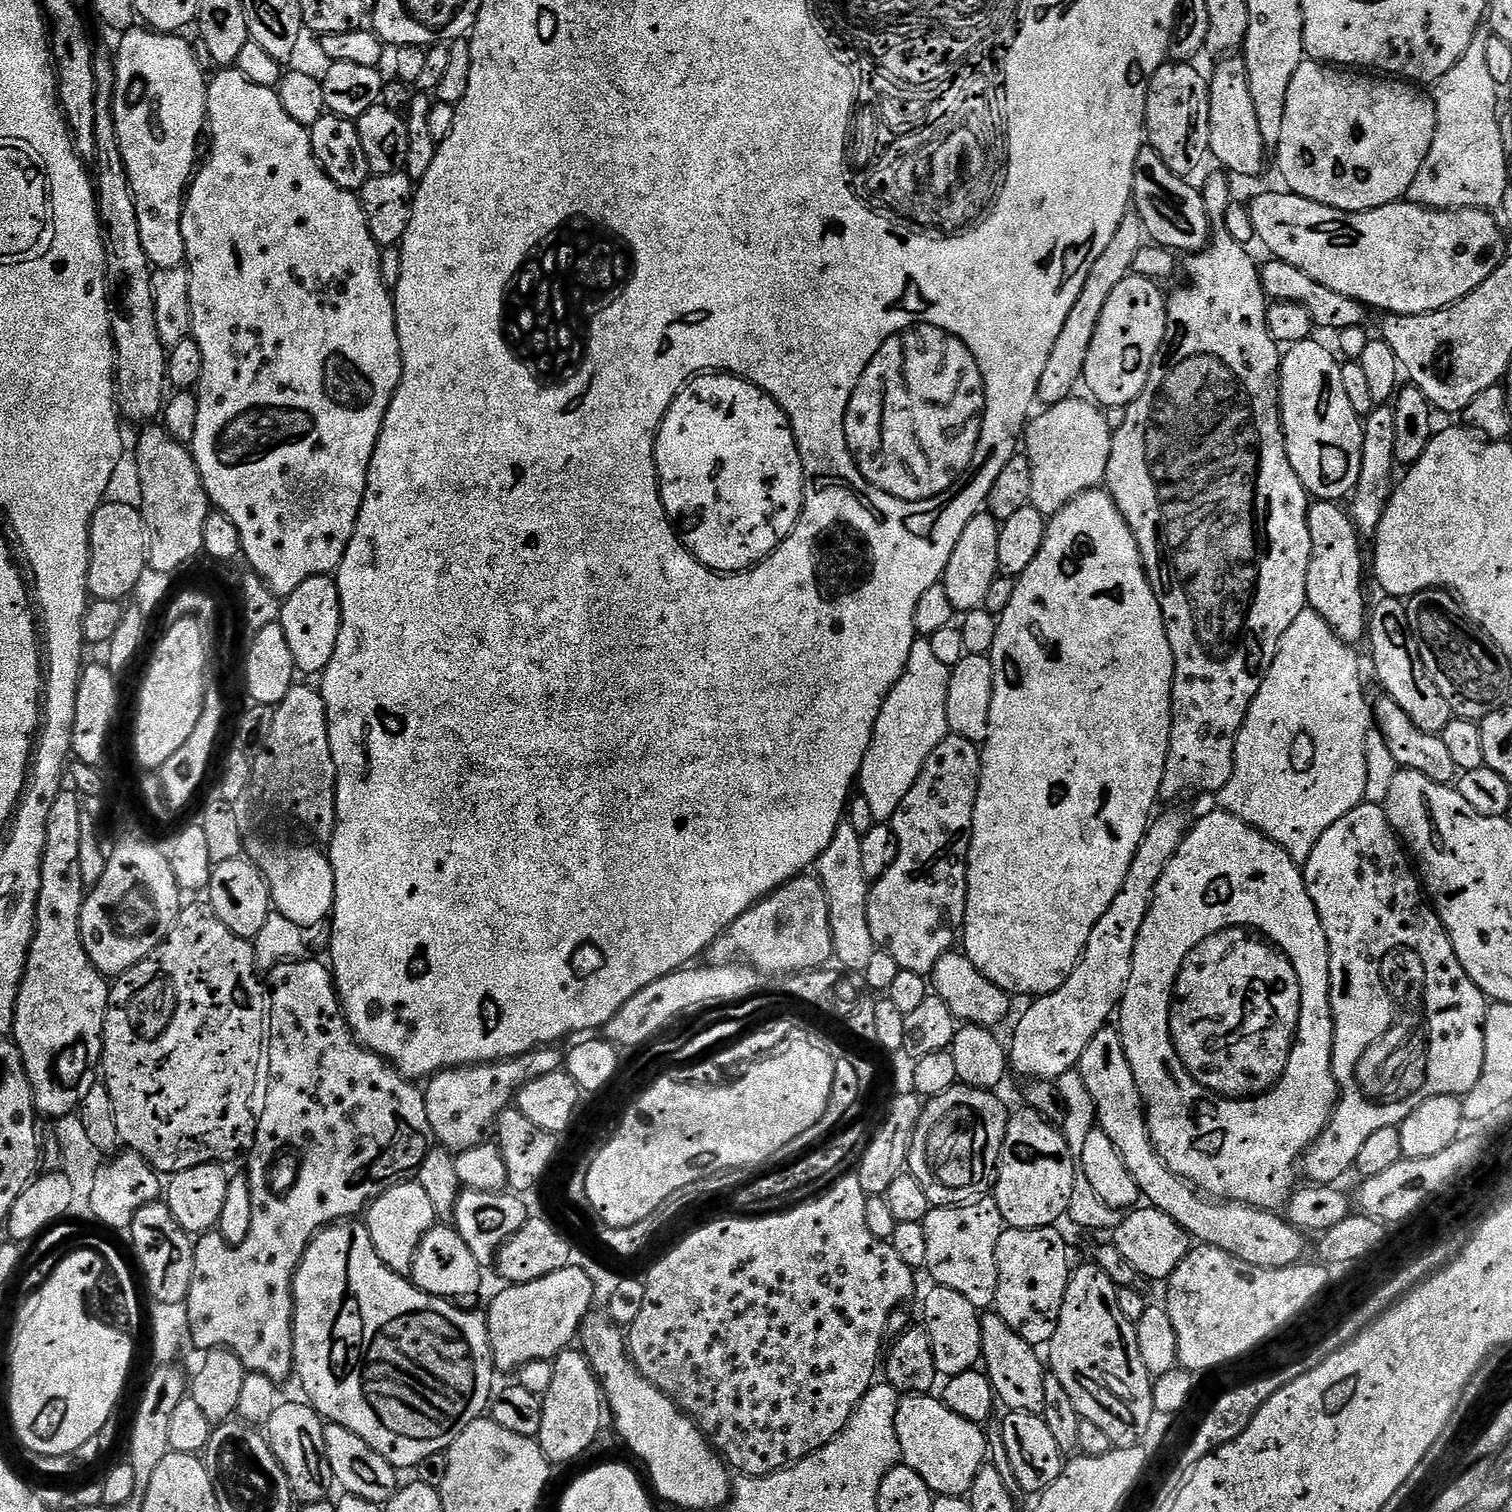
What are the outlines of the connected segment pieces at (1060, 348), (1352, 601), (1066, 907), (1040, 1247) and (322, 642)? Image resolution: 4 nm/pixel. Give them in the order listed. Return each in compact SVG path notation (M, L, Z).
M1130 210L1122 218L1114 238L1110 238L1106 250L1094 262L1086 283L1082 285L1082 294L1078 294L1078 302L1070 306L1070 314L1062 326L1062 334L1054 342L1050 350L1050 359L1042 369L1042 378L1038 378L1037 401L1041 405L1051 406L1063 400L1073 399L1072 391L1079 379L1084 378L1084 367L1086 366L1086 354L1090 354L1090 342L1094 338L1094 330L1098 326L1098 318L1102 318L1102 310L1106 306L1110 294L1116 289L1126 277L1133 275L1132 267L1138 250L1142 250L1146 243L1146 233L1142 218L1134 210Z
M1316 500L1308 510L1308 525L1310 526L1310 566L1306 570L1306 594L1308 607L1313 608L1344 644L1356 646L1368 634L1368 617L1370 615L1369 601L1364 601L1364 568L1366 572L1366 556L1360 549L1362 537L1356 531L1356 524L1347 511L1340 509L1339 503L1330 500Z
M1093 490L1083 492L1081 496L1075 496L1062 510L1058 510L1051 516L1047 521L1047 526L1042 550L1038 550L1038 554L1034 554L1034 562L1030 562L1030 566L1026 566L1024 573L1015 577L1016 585L1014 586L1014 595L1010 598L1010 606L1006 606L1006 610L999 613L996 621L997 634L994 635L994 644L990 653L994 670L994 694L990 702L988 736L984 740L980 754L980 785L974 806L972 837L968 847L968 889L966 890L966 914L962 929L962 944L964 940L962 952L968 956L970 962L977 967L981 974L994 986L1000 987L1002 991L1009 994L1017 992L1020 996L1028 996L1027 998L1049 996L1054 990L1058 990L1058 986L1062 986L1066 982L1066 978L1070 978L1070 974L1074 974L1074 970L1086 950L1086 942L1090 942L1090 930L1094 930L1094 926L1098 926L1098 918L1102 918L1102 914L1106 914L1106 910L1110 910L1110 902L1114 902L1114 898L1118 898L1118 890L1122 890L1122 882L1126 882L1130 862L1134 862L1134 858L1138 854L1138 846L1143 842L1149 823L1157 811L1156 804L1158 805L1160 800L1162 778L1166 774L1166 758L1170 750L1170 730L1172 729L1172 683L1176 665L1174 650L1170 650L1170 638L1166 634L1166 626L1162 618L1162 606L1158 606L1158 598L1150 586L1148 575L1144 573L1138 542L1134 538L1126 518L1122 518L1122 514L1116 509L1116 503L1112 501L1107 491Z
M1005 1227L998 1238L996 1261L998 1262L998 1290L994 1311L1000 1315L1002 1322L1018 1334L1018 1338L1026 1338L1033 1346L1047 1345L1054 1338L1054 1330L1058 1330L1058 1318L1062 1314L1062 1298L1066 1294L1070 1267L1068 1268L1068 1244L1060 1233L1059 1227L1050 1228L1009 1228Z
M331 575L311 576L286 597L280 606L278 623L286 634L290 654L294 654L297 673L308 676L323 673L330 658L334 658L334 646L338 646L340 629L340 595Z

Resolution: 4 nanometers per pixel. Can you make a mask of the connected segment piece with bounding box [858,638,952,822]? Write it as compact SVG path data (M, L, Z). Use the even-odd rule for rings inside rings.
M918 638L910 646L910 658L906 658L906 670L902 678L890 690L886 702L876 719L874 734L870 738L870 750L862 758L858 777L858 792L870 802L870 814L877 822L890 822L910 786L918 782L926 758L934 754L934 746L950 733L946 718L946 694L950 690L951 668L947 668L930 646L927 638Z

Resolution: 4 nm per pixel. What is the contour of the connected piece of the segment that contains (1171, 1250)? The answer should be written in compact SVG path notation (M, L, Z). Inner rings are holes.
M1151 1206L1131 1209L1114 1229L1114 1243L1118 1253L1148 1282L1167 1281L1190 1251L1190 1237L1184 1228L1178 1226L1174 1218Z

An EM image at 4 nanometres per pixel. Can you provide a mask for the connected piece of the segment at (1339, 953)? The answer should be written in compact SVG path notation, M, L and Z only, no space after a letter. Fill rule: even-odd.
M1365 802L1354 810L1350 810L1350 814L1338 818L1338 822L1334 822L1334 826L1330 826L1330 830L1326 830L1326 834L1322 834L1322 838L1318 838L1318 846L1314 846L1314 850L1310 850L1310 858L1302 865L1306 890L1318 910L1318 918L1322 922L1322 930L1326 930L1326 942L1330 950L1330 1006L1334 1018L1332 1073L1338 1089L1338 1099L1336 1108L1332 1111L1332 1121L1302 1157L1303 1175L1305 1172L1312 1184L1332 1186L1340 1182L1347 1172L1351 1173L1355 1169L1356 1159L1359 1152L1362 1151L1363 1144L1374 1133L1378 1130L1397 1127L1410 1113L1418 1110L1418 1106L1422 1106L1422 1102L1435 1096L1458 1096L1461 1098L1467 1096L1470 1090L1474 1090L1474 1082L1478 1082L1478 1078L1482 1074L1484 1023L1490 1001L1484 995L1483 990L1472 981L1470 974L1466 974L1466 970L1462 970L1462 962L1458 962L1458 954L1454 954L1454 946L1442 926L1440 917L1436 915L1436 909L1426 899L1421 877L1414 871L1410 860L1410 865L1408 865L1407 859L1409 860L1409 857L1402 847L1402 841L1390 826L1383 807Z

